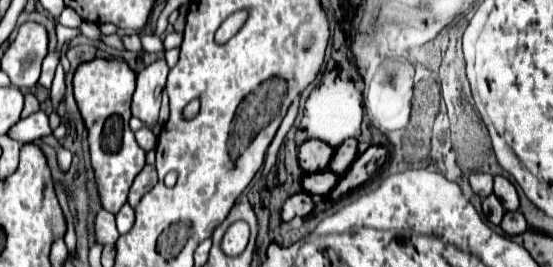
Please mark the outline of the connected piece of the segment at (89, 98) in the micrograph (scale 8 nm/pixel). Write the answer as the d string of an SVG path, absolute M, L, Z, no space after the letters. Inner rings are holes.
M99 57L81 63L73 77L75 101L89 133L89 155L99 193L99 203L109 213L117 213L125 205L129 187L135 175L145 165L145 151L137 145L133 131L129 129L129 105L131 95L135 91L135 77L135 71L125 61Z

